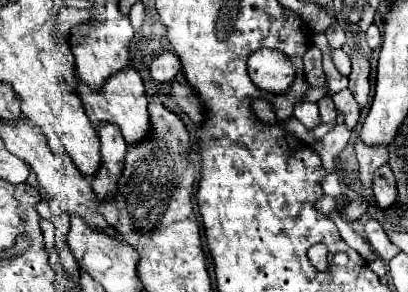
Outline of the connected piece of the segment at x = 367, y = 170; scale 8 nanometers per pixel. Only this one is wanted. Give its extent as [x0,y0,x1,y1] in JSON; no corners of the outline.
[355,139,387,191]

